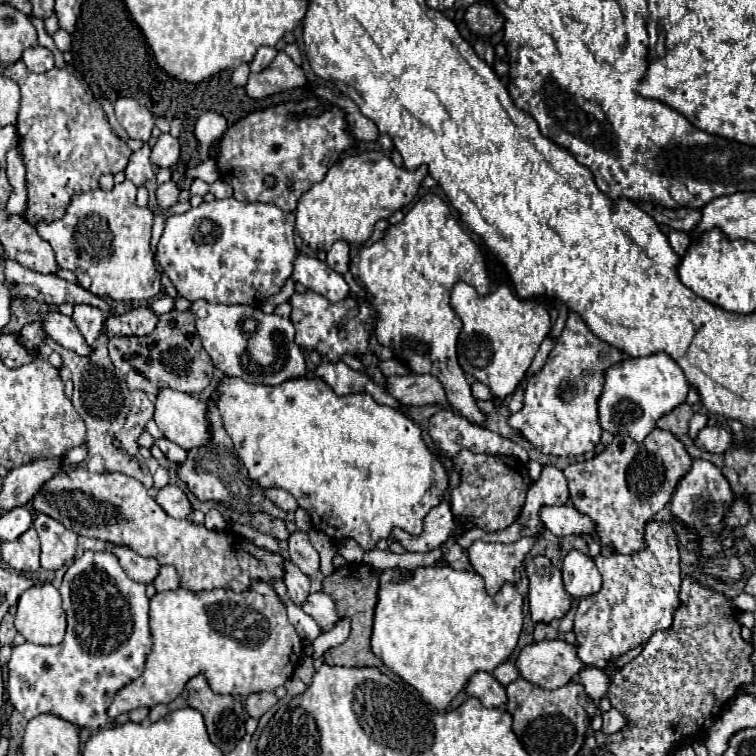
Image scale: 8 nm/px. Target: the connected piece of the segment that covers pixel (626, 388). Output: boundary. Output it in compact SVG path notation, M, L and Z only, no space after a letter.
M666 353L650 357L626 357L622 363L606 371L606 385L598 399L598 413L602 429L610 433L628 433L634 441L642 443L650 429L656 427L658 417L670 413L670 409L686 403L690 383L682 369Z

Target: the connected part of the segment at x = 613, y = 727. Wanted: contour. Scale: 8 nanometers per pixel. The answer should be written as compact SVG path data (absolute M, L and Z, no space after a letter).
M610 709L608 713L602 713L602 719L604 719L604 725L602 725L602 731L604 733L616 733L622 727L626 727L624 717L616 709Z

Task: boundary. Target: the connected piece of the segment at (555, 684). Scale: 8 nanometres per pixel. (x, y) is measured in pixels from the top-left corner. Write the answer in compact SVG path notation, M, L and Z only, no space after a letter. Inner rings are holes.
M564 639L540 641L524 647L516 665L524 679L542 689L564 687L584 669L584 663L576 655L576 645Z

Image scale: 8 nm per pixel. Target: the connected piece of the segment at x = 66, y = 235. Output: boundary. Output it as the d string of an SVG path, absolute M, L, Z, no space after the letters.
M126 179L124 183L114 185L110 191L96 187L90 191L74 193L64 217L60 217L48 225L38 223L36 231L44 241L48 241L52 245L58 265L62 269L70 269L76 275L76 283L80 287L84 287L86 291L90 291L102 299L144 301L144 299L154 299L162 291L162 271L150 249L152 221L154 221L152 211L148 207L136 205L136 185Z

